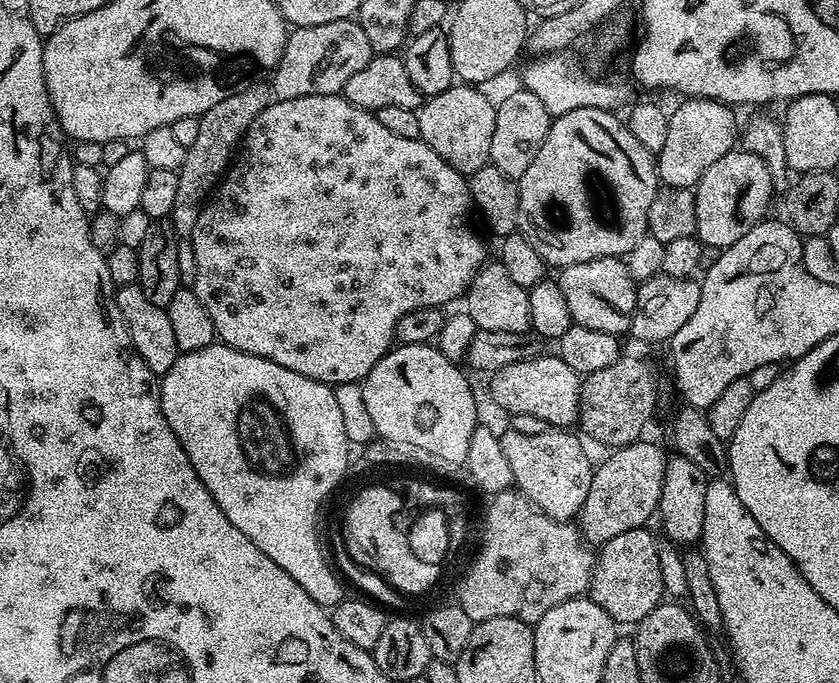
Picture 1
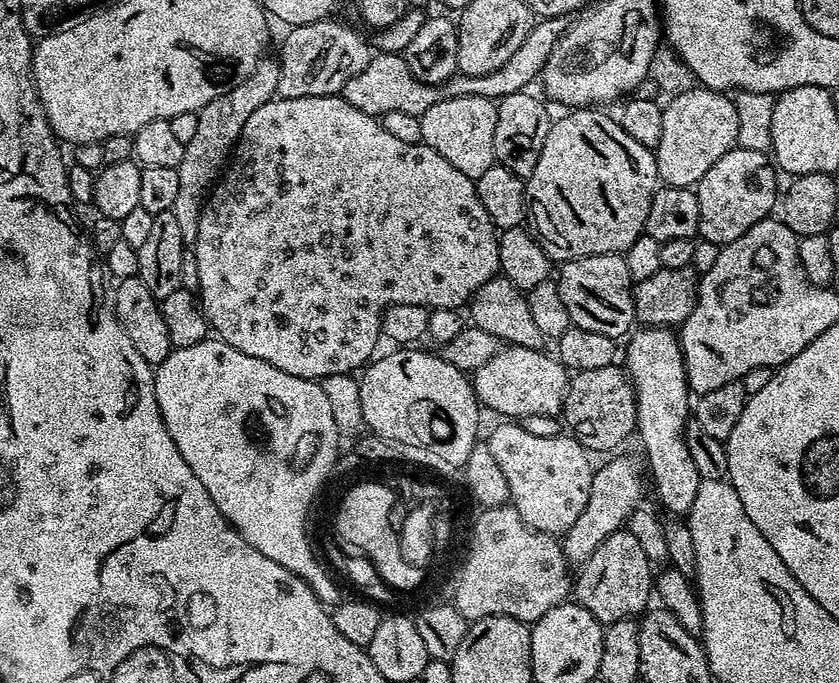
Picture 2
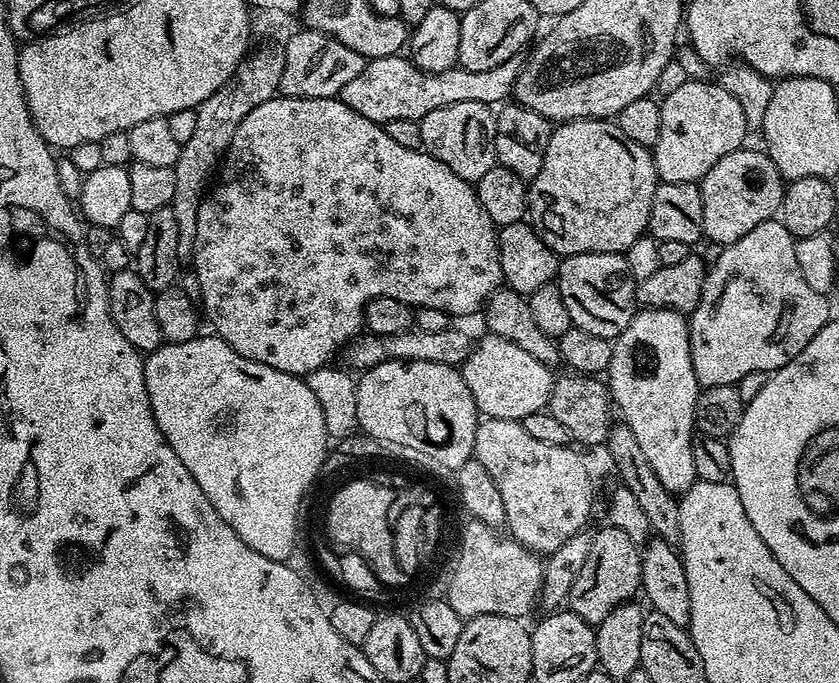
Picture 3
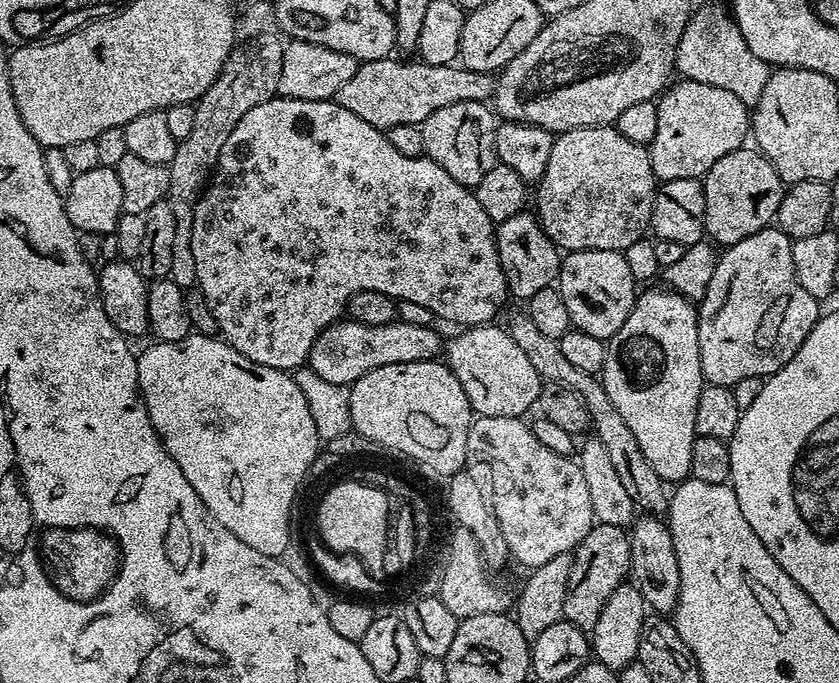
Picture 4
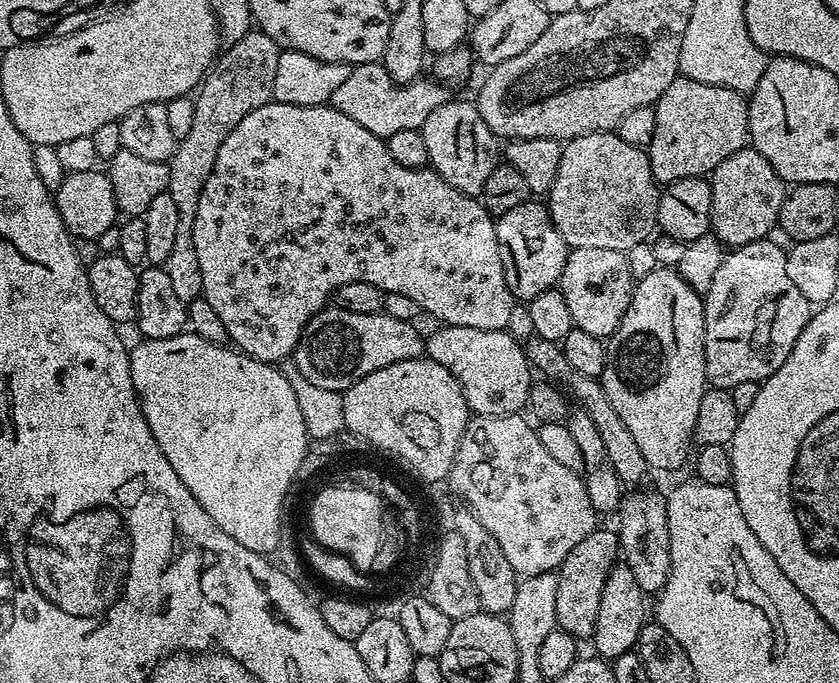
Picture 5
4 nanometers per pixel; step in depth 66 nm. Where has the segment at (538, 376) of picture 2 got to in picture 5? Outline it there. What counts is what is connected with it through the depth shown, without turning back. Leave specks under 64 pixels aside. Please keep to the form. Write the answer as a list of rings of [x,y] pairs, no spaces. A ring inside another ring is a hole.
[[[470,326],[437,327],[437,332],[427,337],[427,359],[438,362],[438,366],[446,366],[450,374],[458,382],[462,394],[466,398],[469,409],[477,416],[515,416],[525,411],[528,403],[528,392],[534,383],[534,372],[528,363],[528,355],[524,353],[524,344],[505,330],[474,330]]]

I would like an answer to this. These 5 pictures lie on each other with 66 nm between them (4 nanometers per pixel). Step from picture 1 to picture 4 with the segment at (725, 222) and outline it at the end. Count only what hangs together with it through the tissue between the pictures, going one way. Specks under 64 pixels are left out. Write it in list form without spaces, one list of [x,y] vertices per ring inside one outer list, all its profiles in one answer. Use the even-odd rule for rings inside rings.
[[[748,146],[726,154],[726,158],[718,158],[718,162],[714,162],[703,176],[702,183],[708,203],[704,231],[709,241],[720,246],[737,244],[742,242],[742,238],[750,238],[750,234],[758,234],[758,230],[769,227],[775,221],[786,191],[784,181],[771,162],[759,150]]]

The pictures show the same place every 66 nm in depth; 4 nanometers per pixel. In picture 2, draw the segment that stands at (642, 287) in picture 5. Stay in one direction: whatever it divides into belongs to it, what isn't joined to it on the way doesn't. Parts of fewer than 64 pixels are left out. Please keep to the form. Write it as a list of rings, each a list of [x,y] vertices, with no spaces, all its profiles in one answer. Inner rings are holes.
[[[644,326],[639,330],[627,337],[628,349],[625,352],[623,349],[622,367],[628,373],[628,380],[636,395],[636,432],[644,447],[642,456],[651,483],[652,480],[656,483],[656,496],[668,514],[686,514],[690,506],[694,506],[701,479],[686,446],[686,429],[690,423],[690,389],[684,369],[684,355],[673,329]]]

